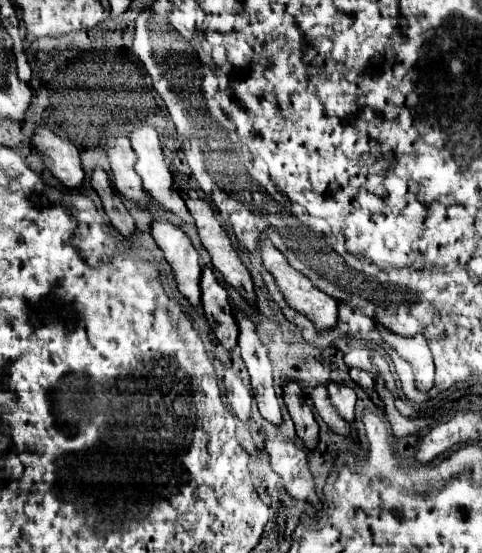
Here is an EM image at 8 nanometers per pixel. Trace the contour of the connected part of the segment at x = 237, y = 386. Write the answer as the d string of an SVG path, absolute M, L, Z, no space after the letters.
M226 369L224 387L226 387L226 399L228 399L230 407L232 407L232 411L236 413L236 417L240 421L246 423L250 419L252 395L250 395L248 387L242 383L242 379L238 377L238 373L234 369Z

